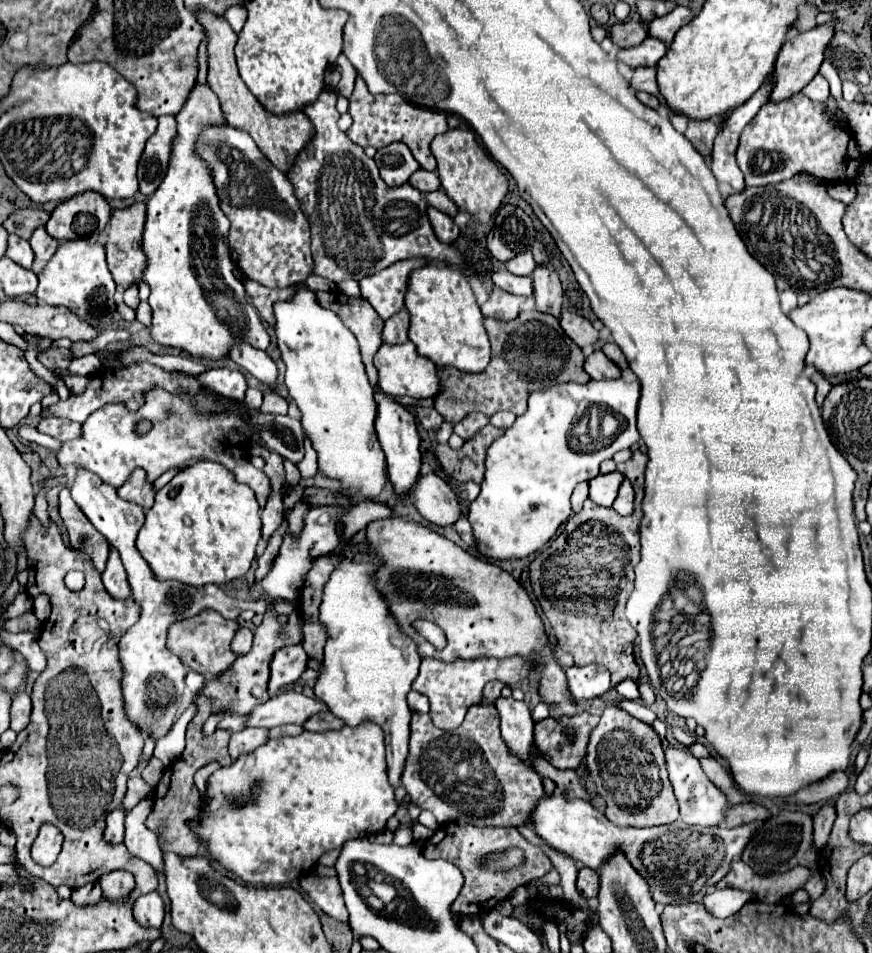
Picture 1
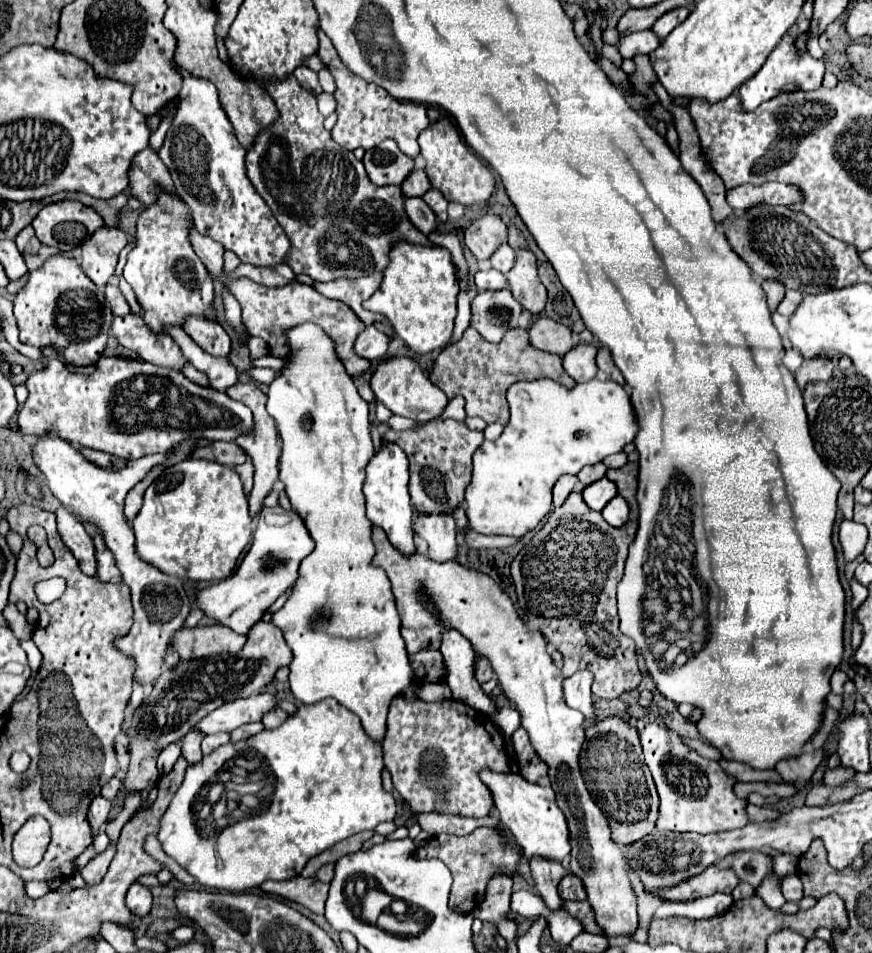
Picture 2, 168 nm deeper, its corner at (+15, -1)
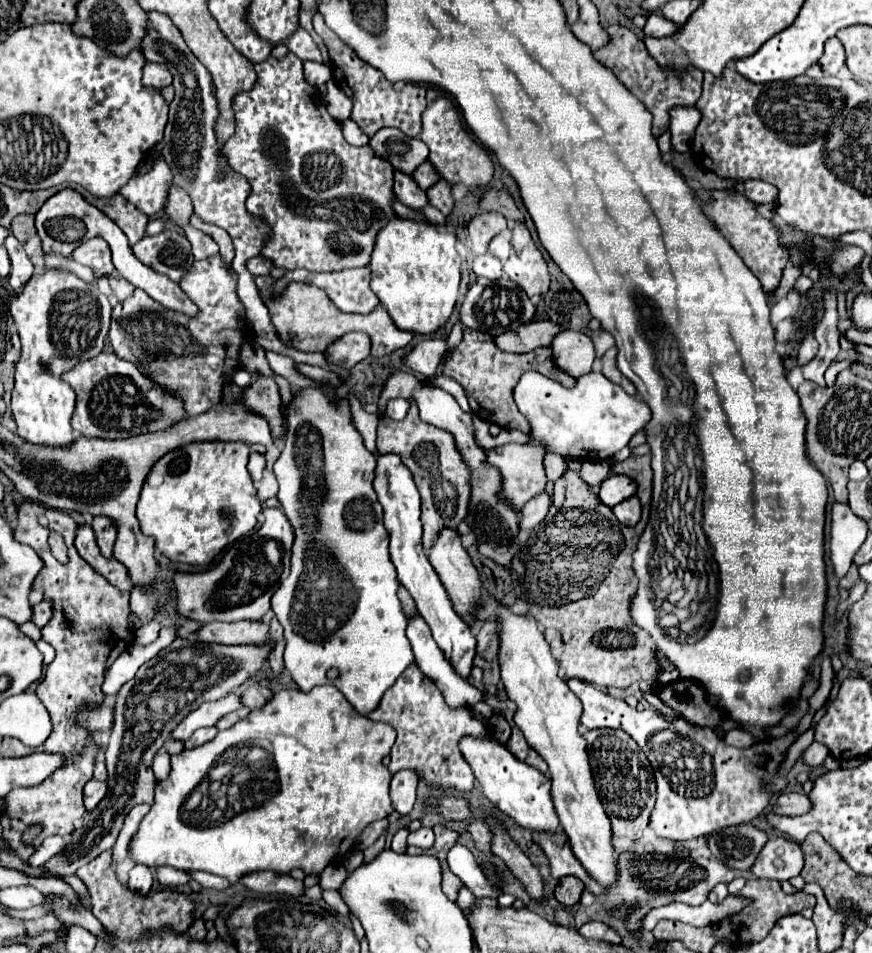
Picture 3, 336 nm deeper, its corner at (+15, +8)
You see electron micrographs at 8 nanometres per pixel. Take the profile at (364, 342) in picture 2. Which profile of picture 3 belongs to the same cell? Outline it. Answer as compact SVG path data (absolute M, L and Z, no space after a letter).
M349 333L341 339L337 339L331 347L327 347L327 359L351 369L353 365L357 365L359 361L363 361L365 357L369 357L371 345L369 345L369 337L365 337L365 333Z

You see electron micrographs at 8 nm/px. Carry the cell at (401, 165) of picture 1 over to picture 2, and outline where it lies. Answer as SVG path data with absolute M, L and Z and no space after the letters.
M383 140L379 146L365 152L363 164L371 182L401 184L413 170L413 158L403 154L395 140Z

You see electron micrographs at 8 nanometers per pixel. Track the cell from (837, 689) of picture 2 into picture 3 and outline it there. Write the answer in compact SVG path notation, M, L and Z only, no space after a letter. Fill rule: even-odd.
M825 657L821 663L821 681L815 695L809 699L811 711L801 719L801 725L795 733L785 735L781 739L765 739L755 743L749 749L727 747L721 737L709 727L691 727L683 719L667 719L655 709L637 711L629 707L623 699L615 699L605 695L597 687L581 681L569 679L569 689L581 699L583 703L583 717L581 723L587 729L609 727L609 729L625 729L647 753L651 767L655 771L657 781L657 803L651 813L651 827L659 837L671 841L689 841L701 835L713 833L721 827L749 823L755 819L771 801L773 793L781 791L787 783L785 777L777 777L777 769L785 759L787 747L809 729L813 713L823 707L831 689L833 689L833 667L831 659ZM773 783L771 793L765 793L763 787Z

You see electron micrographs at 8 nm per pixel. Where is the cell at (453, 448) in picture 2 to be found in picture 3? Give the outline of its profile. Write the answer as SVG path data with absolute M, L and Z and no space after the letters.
M410 404L409 413L403 421L393 421L389 417L381 417L377 429L377 451L379 453L399 453L407 469L415 477L415 485L421 493L421 521L423 521L423 547L425 551L431 547L433 539L443 527L457 527L467 511L471 497L471 477L469 465L461 457L453 435L449 431L437 429L435 425L423 423L419 419L418 409Z

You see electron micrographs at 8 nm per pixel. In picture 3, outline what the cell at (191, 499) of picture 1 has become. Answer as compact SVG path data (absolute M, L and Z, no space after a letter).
M189 443L167 453L153 471L163 475L159 487L143 485L137 503L141 531L155 539L155 547L173 563L207 567L235 539L257 525L261 505L247 471L247 443Z

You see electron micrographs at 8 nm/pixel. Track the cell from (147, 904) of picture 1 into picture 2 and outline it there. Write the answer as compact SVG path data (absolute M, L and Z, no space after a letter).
M139 882L131 884L131 888L127 892L127 908L135 916L147 916L151 910L151 890L141 886Z

